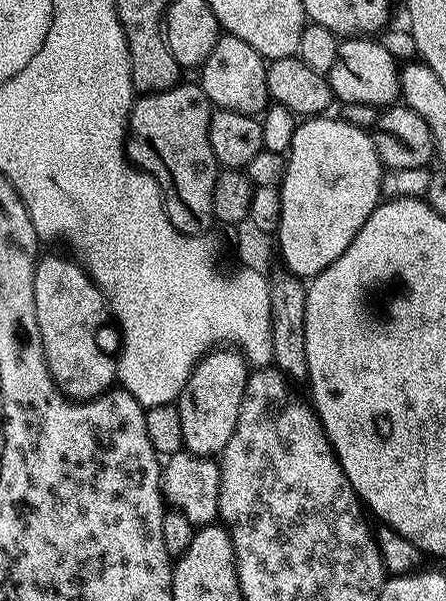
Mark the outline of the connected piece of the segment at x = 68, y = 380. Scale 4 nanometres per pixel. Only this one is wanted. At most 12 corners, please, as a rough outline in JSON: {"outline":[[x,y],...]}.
{"outline":[[40,256],[37,327],[72,400],[116,382],[99,346],[105,298],[74,260]]}

